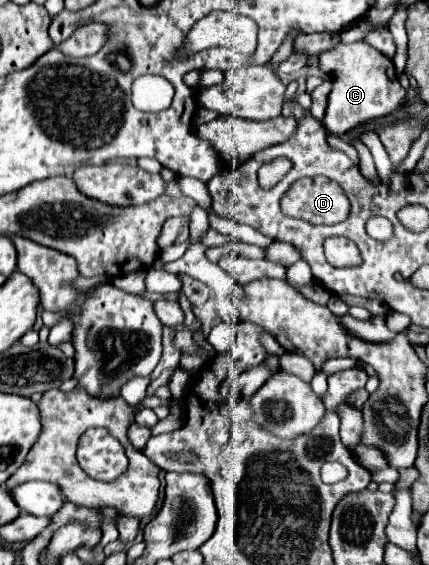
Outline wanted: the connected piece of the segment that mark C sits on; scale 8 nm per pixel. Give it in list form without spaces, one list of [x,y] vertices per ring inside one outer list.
[[[340,42],[334,50],[322,52],[320,70],[332,80],[324,126],[334,136],[342,136],[370,120],[386,118],[406,104],[406,90],[398,82],[394,62],[366,42]]]

